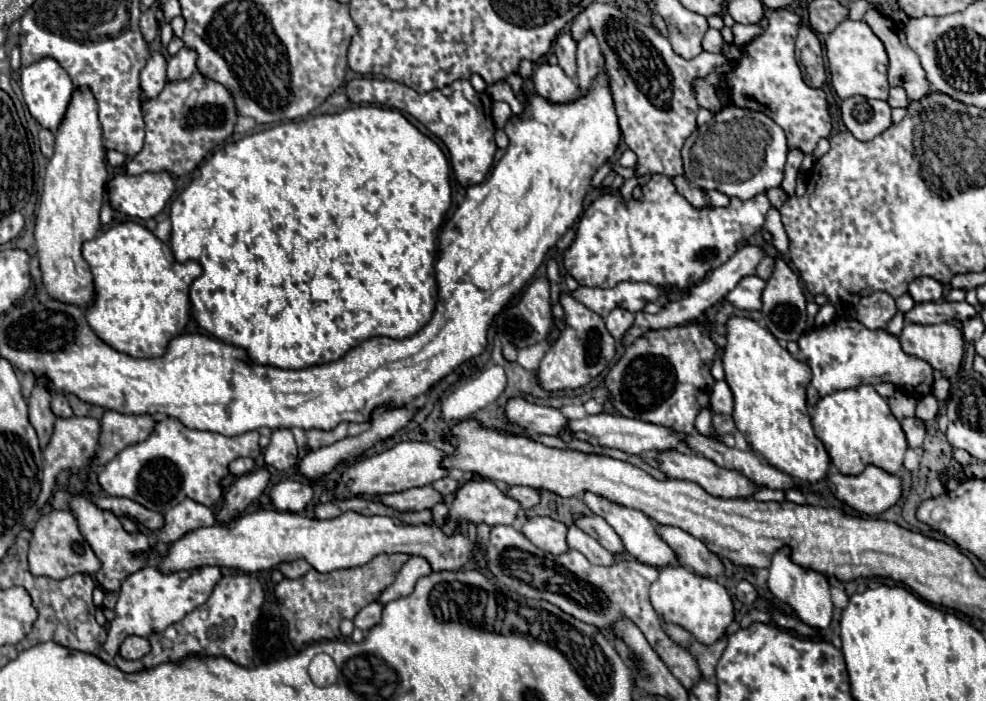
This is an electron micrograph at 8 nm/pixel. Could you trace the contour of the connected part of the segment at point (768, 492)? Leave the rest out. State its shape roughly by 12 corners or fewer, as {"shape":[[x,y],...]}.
{"shape":[[774,489],[754,493],[758,501],[784,501],[784,493]]}

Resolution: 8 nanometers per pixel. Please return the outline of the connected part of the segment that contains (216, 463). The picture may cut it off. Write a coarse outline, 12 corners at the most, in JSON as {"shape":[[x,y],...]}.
{"shape":[[160,419],[98,475],[112,497],[166,513],[214,507],[230,461],[258,431],[226,437]]}

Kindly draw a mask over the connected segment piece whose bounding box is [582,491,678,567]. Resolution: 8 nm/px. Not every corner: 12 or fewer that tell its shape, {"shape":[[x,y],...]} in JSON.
{"shape":[[590,491],[582,493],[622,539],[624,549],[652,567],[678,565],[656,537],[654,521]]}

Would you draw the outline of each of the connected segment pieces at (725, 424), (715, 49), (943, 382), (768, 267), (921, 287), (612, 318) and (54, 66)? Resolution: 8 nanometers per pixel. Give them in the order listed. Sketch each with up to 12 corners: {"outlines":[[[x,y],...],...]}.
{"outlines":[[[732,415],[712,417],[712,427],[718,435],[728,435],[736,431]],[[708,29],[702,47],[722,53],[724,39],[716,29]],[[940,377],[932,385],[932,395],[946,401],[950,381]],[[770,255],[762,257],[756,275],[768,279],[772,275],[774,259]],[[918,277],[910,285],[916,303],[940,301],[942,283]],[[616,307],[606,317],[606,329],[616,341],[628,331],[634,315]],[[52,57],[22,67],[32,117],[56,131],[72,79]]]}

